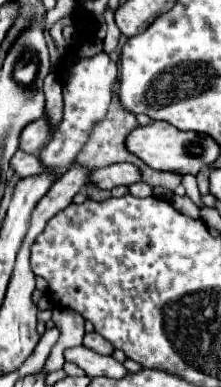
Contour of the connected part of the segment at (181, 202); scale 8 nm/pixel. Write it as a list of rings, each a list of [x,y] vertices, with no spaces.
[[[174,195],[172,199],[170,199],[170,203],[180,211],[180,213],[184,213],[184,215],[188,215],[188,217],[194,217],[194,219],[198,219],[200,217],[200,209],[192,203],[192,199],[190,197],[178,197],[178,195]]]

